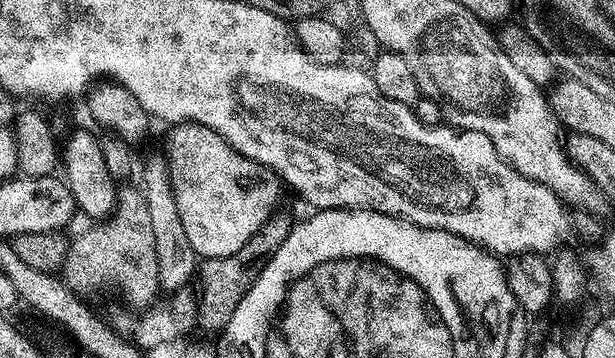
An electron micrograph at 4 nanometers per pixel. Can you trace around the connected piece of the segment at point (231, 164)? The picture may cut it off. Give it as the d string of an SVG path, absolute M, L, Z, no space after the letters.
M184 122L174 125L167 136L167 172L171 175L173 194L177 202L177 214L181 214L181 222L185 225L185 238L189 238L189 246L193 246L196 257L203 260L225 258L229 254L237 254L261 225L266 224L275 209L275 202L281 189L281 181L271 169L263 164L253 162L253 158L245 158L221 134L209 130L204 124Z

